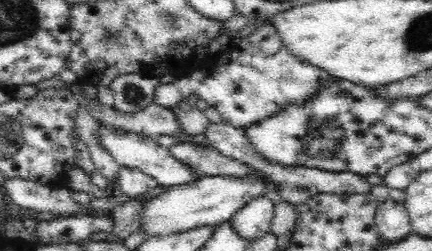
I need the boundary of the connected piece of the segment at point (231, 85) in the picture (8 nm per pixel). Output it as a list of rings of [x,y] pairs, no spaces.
[[[270,24],[244,39],[231,40],[230,45],[232,49],[222,53],[222,61],[218,59],[210,65],[210,73],[197,68],[196,73],[180,77],[178,83],[160,83],[152,103],[171,108],[176,101],[195,93],[217,109],[223,121],[240,128],[282,111],[287,104],[304,105],[321,89],[321,84],[332,79],[324,71],[293,57]]]

